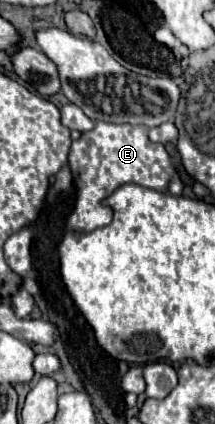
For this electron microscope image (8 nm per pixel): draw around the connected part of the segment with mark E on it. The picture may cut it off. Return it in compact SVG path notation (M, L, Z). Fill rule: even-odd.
M97 121L91 131L81 133L81 139L73 141L69 153L69 169L75 185L75 207L65 219L65 231L91 233L95 227L103 227L113 219L111 207L103 201L123 183L137 183L165 193L175 169L171 157L161 143L153 143L147 137L145 125L115 125Z

